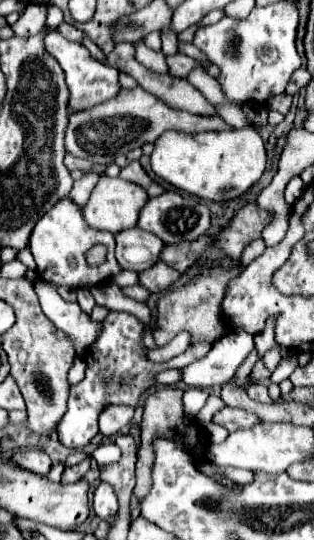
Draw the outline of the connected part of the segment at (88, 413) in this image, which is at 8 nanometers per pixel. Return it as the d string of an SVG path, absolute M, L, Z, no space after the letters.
M110 311L110 315L102 321L102 333L94 341L94 345L88 351L86 357L86 377L78 385L70 387L70 399L68 399L68 409L62 415L62 419L56 425L58 439L64 447L68 449L82 449L86 447L92 437L98 433L98 415L104 411L108 405L132 405L136 407L140 401L140 395L152 387L152 377L168 367L186 367L190 361L202 359L208 351L210 345L196 343L188 351L184 351L180 357L170 359L168 363L156 365L146 361L144 357L144 345L142 345L142 321L134 317L132 313L122 313L122 311Z

